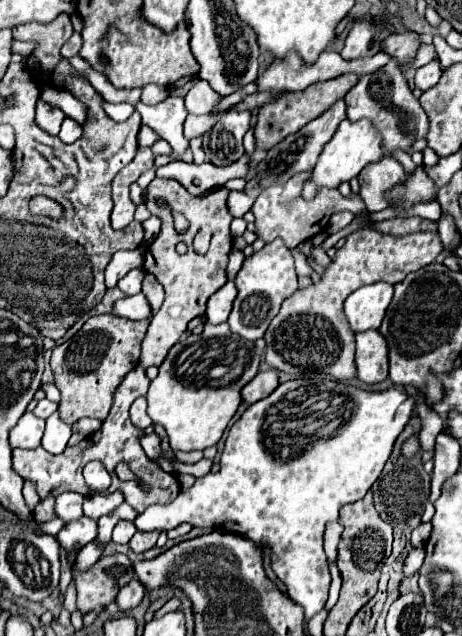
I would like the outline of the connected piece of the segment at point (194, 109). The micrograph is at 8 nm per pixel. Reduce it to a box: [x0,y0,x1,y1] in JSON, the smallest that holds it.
[184,80,220,114]

